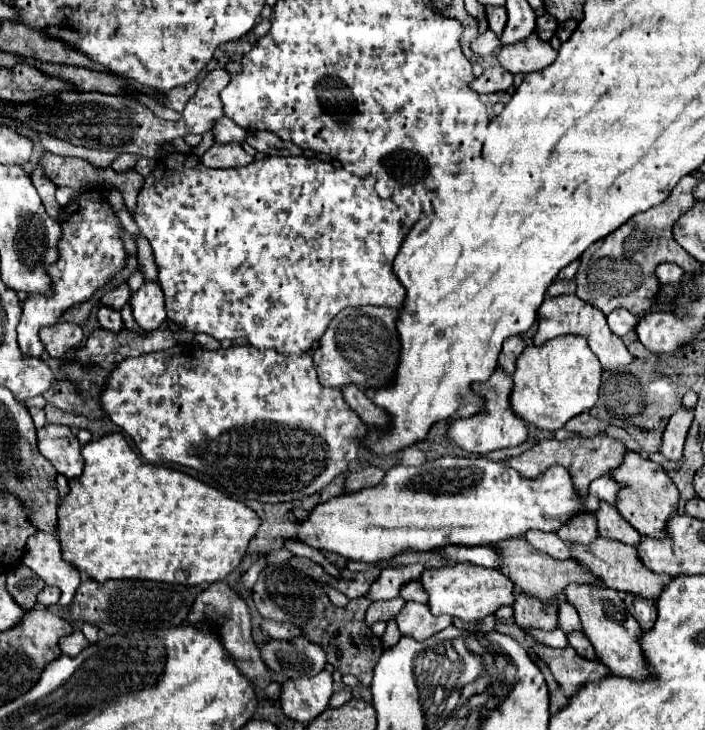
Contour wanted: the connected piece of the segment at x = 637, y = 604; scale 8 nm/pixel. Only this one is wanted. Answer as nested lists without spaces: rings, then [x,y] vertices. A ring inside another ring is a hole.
[[[625,596],[627,610],[631,616],[639,622],[643,632],[649,632],[653,628],[653,618],[655,618],[655,604],[651,600],[643,600],[639,596]]]

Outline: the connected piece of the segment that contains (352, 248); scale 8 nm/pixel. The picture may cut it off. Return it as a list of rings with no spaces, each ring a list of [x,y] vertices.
[[[181,152],[161,156],[157,158],[157,162],[159,164],[155,164],[151,174],[145,176],[145,184],[139,192],[133,218],[153,248],[155,262],[159,268],[159,284],[165,292],[167,318],[181,324],[185,330],[195,334],[205,332],[217,340],[245,338],[255,348],[275,348],[279,354],[303,354],[311,348],[315,340],[323,336],[327,324],[335,318],[335,314],[339,314],[347,306],[373,304],[373,306],[391,306],[395,310],[401,310],[405,290],[401,288],[401,282],[397,280],[391,268],[393,268],[393,258],[397,256],[403,244],[405,230],[389,210],[389,202],[379,200],[373,178],[357,178],[345,168],[335,168],[331,162],[321,162],[317,158],[305,158],[305,156],[287,156],[287,158],[267,156],[255,160],[249,166],[231,168],[231,170],[211,170],[203,166],[197,154],[181,154]]]

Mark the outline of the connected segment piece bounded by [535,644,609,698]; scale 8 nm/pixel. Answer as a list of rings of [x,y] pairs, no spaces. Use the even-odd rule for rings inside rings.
[[[535,644],[535,654],[539,656],[539,660],[543,660],[549,666],[551,674],[555,676],[559,688],[567,698],[575,696],[579,688],[591,684],[595,680],[595,672],[601,678],[609,676],[609,668],[605,664],[595,660],[585,660],[571,646],[561,650],[561,648]]]

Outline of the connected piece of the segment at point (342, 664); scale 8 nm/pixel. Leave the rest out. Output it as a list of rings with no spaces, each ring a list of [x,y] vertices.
[[[281,564],[267,566],[259,574],[253,586],[253,602],[263,618],[299,624],[299,628],[303,628],[303,636],[327,652],[327,660],[335,666],[335,670],[341,674],[355,674],[363,686],[369,688],[373,668],[383,652],[381,640],[365,624],[365,612],[371,604],[369,596],[353,598],[345,608],[335,608],[335,604],[315,580],[289,564]]]

